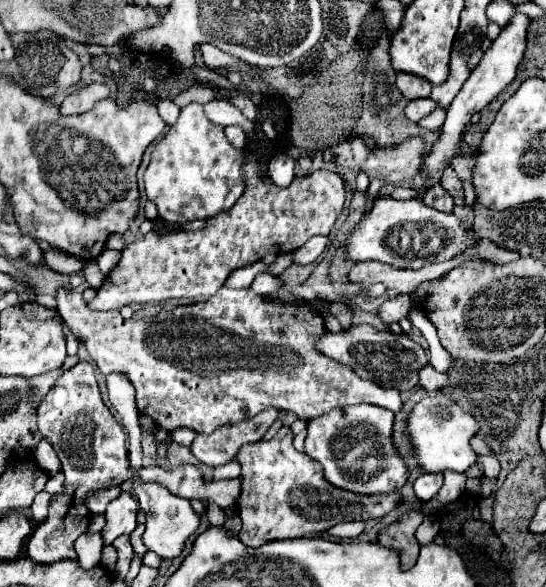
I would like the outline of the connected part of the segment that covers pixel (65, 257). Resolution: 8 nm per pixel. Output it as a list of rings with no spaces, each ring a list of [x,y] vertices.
[[[58,250],[43,251],[43,257],[47,265],[54,271],[64,274],[74,274],[81,271],[86,261],[78,259]]]

